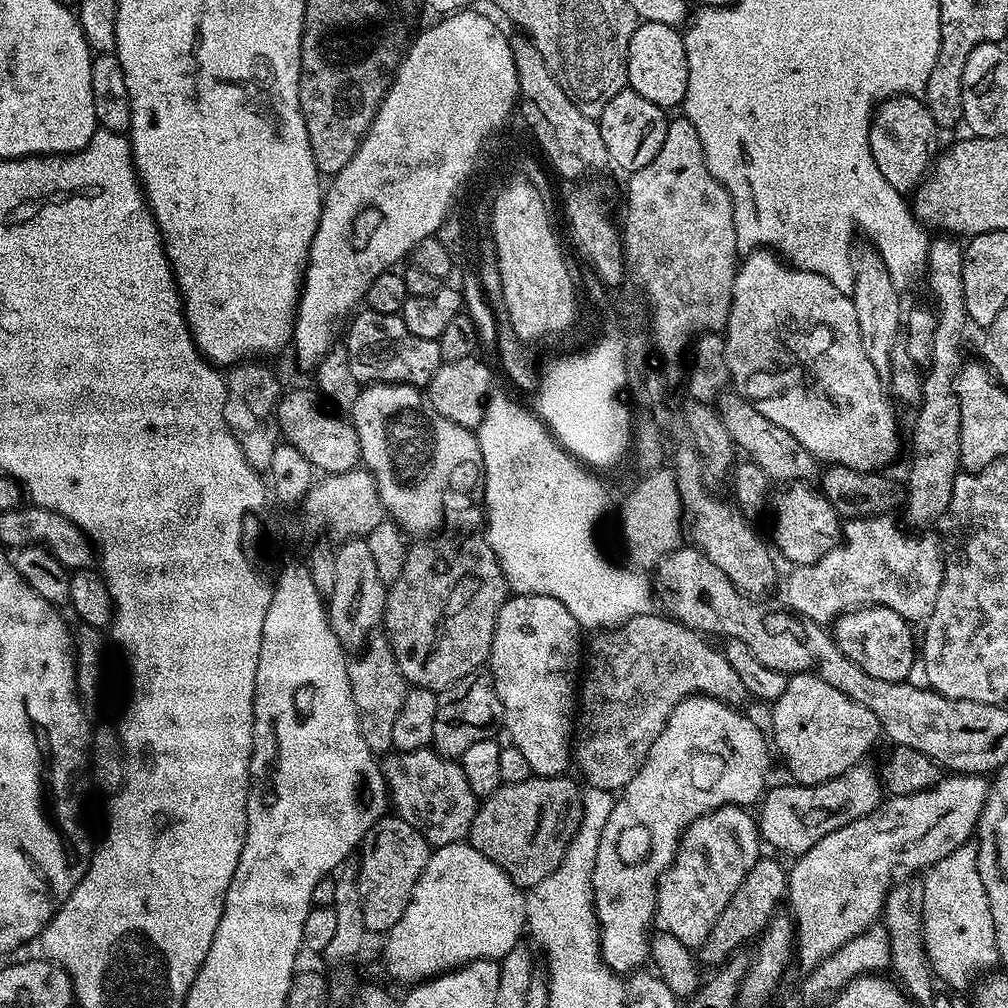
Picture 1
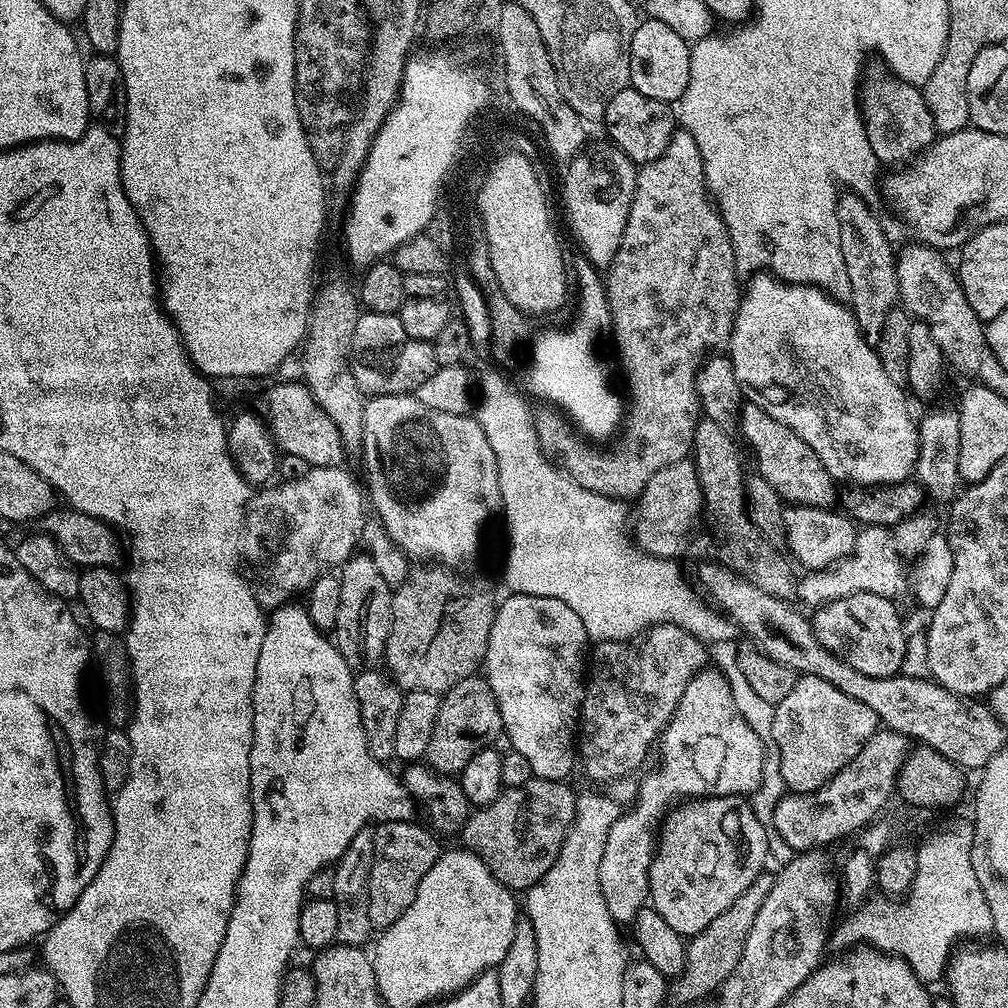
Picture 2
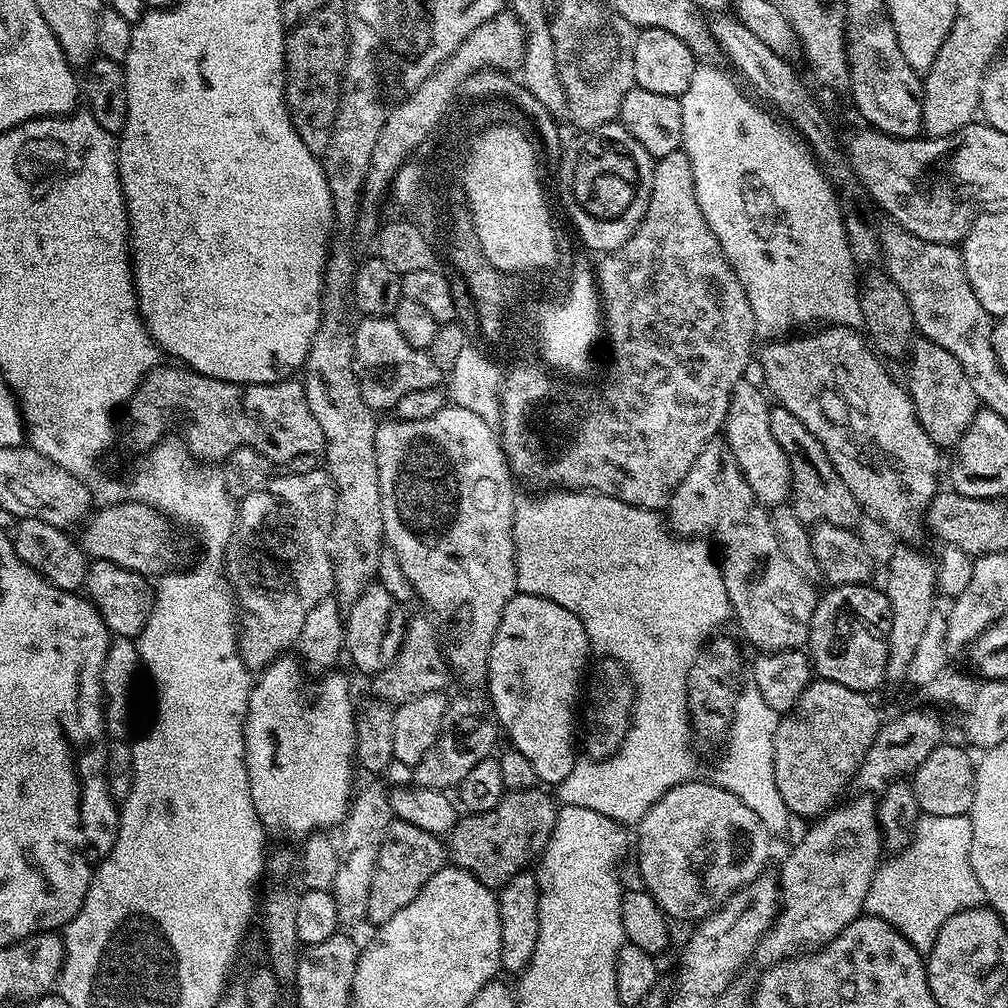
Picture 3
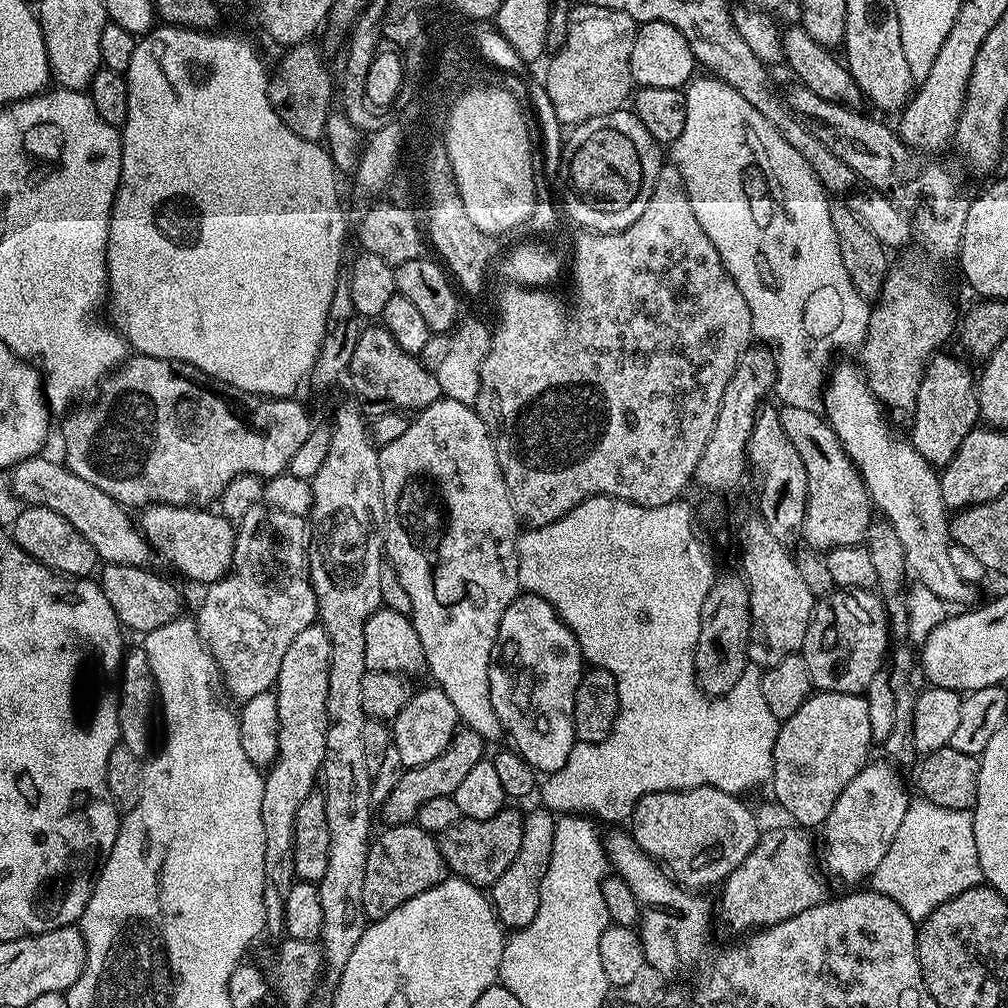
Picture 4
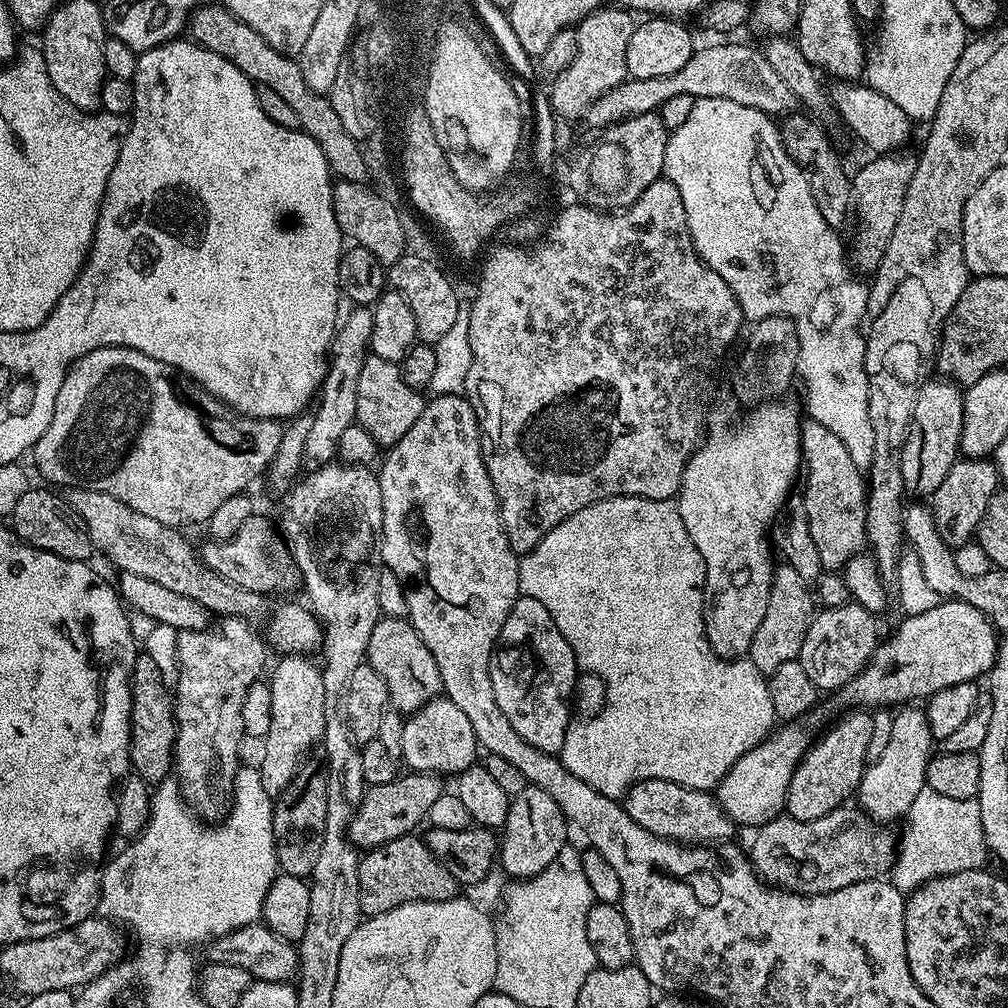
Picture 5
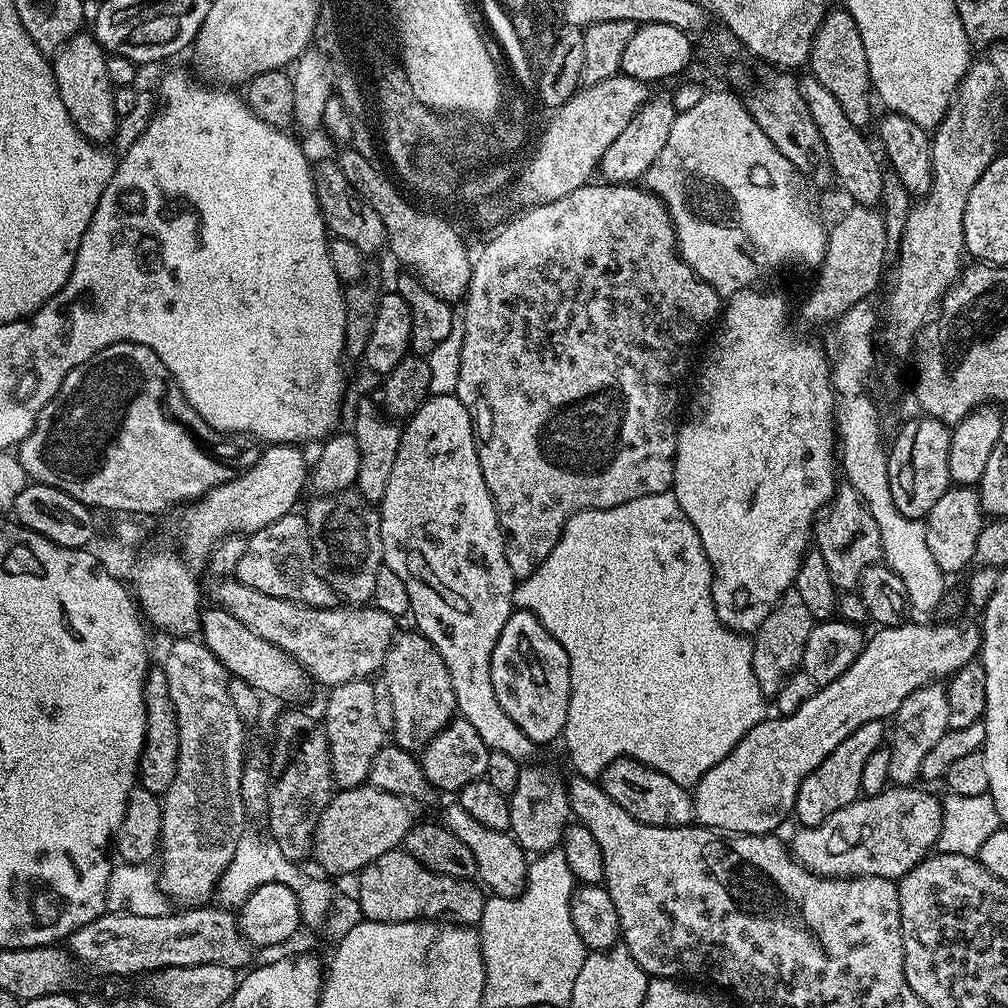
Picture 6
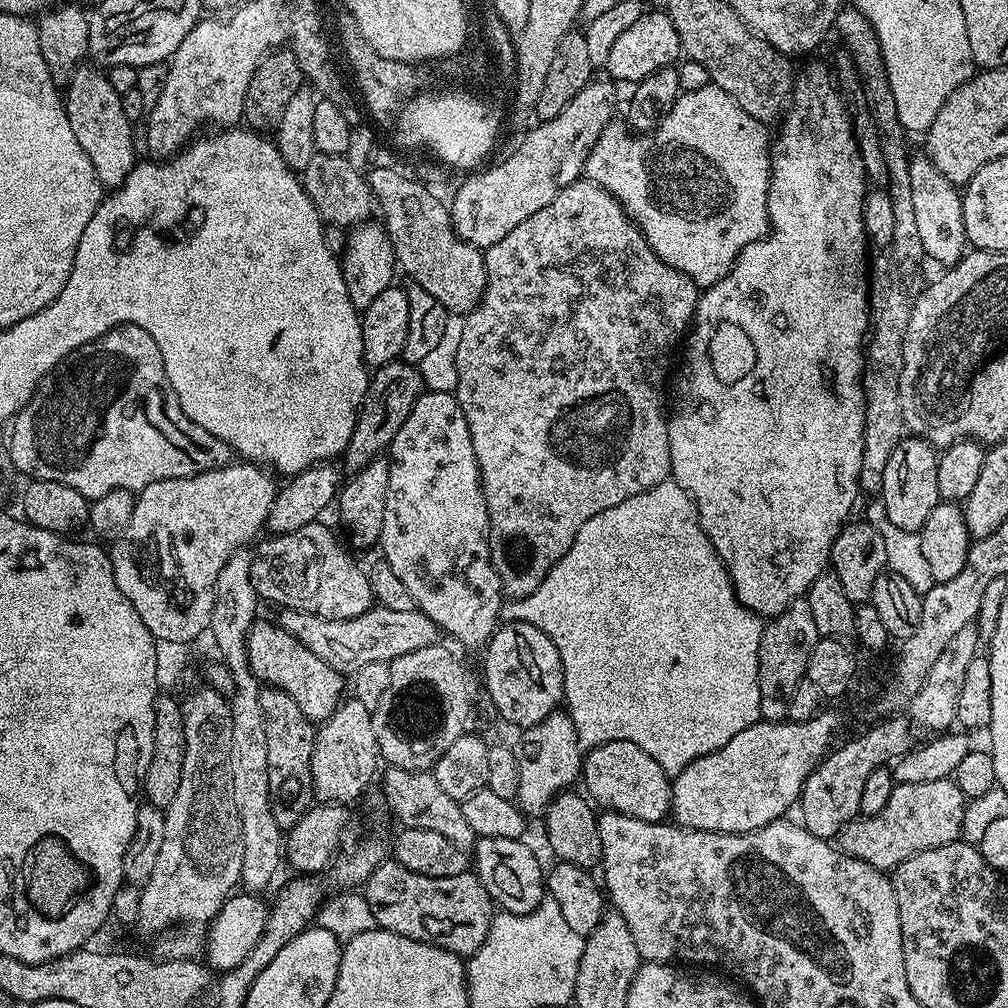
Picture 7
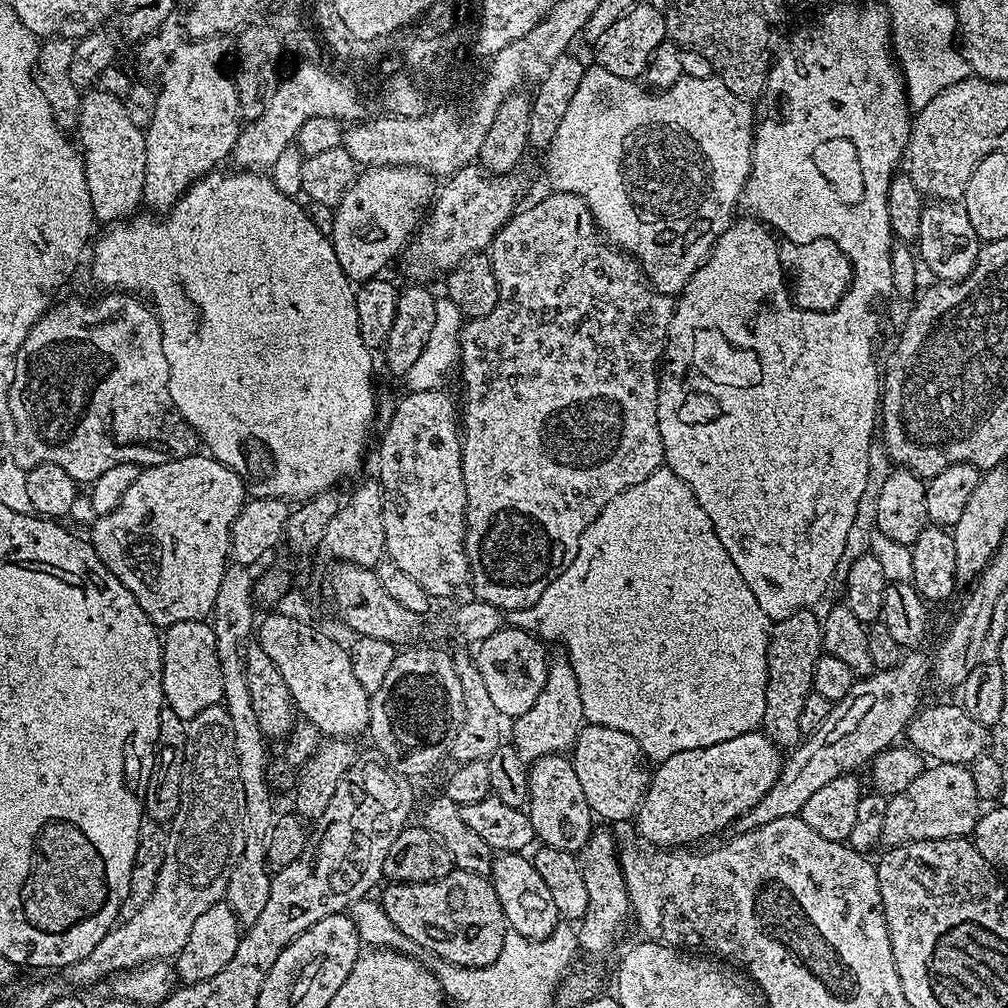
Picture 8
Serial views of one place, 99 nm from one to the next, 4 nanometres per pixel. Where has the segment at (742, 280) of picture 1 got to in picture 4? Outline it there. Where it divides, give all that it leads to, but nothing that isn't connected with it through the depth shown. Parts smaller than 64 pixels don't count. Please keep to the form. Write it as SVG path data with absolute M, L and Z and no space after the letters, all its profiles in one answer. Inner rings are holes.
M838 364L831 369L822 392L823 411L832 425L833 434L844 445L848 459L864 479L864 487L868 489L879 515L887 520L894 534L898 534L909 573L913 577L916 575L915 579L938 599L945 602L953 600L960 604L956 606L971 605L977 589L958 578L958 570L954 570L950 563L950 512L944 507L937 469L928 464L907 439L892 436L893 425L884 405L870 390L863 367Z

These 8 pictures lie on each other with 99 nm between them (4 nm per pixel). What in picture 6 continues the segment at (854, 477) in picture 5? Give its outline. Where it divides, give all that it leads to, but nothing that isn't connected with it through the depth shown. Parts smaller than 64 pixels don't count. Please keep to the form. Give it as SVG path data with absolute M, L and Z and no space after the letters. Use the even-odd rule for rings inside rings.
M846 482L837 487L828 507L814 521L814 544L826 558L826 567L830 570L830 578L838 590L852 590L859 585L862 574L872 564L881 563L882 534L878 534L878 522L864 507L858 490L854 490Z

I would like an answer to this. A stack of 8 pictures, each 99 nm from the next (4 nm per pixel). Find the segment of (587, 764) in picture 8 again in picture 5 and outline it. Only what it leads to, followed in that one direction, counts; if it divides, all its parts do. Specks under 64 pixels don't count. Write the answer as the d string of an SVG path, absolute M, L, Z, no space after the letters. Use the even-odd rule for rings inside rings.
M643 780L628 787L622 803L626 814L630 814L630 818L642 826L642 830L650 830L650 834L674 840L677 844L712 846L733 839L732 819L721 810L720 803L711 791L699 792L665 780Z

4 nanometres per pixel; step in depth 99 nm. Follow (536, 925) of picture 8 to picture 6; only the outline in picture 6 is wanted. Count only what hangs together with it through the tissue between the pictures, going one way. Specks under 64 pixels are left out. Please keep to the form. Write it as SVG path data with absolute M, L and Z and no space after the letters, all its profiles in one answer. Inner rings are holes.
M452 802L452 805L445 810L442 823L454 835L462 838L466 846L470 846L476 863L476 876L479 883L489 893L498 896L520 896L522 894L526 886L530 860L511 834L490 830L490 826L482 826L482 822L478 822L478 818L470 818L470 814L466 814L466 810L462 810L458 802Z

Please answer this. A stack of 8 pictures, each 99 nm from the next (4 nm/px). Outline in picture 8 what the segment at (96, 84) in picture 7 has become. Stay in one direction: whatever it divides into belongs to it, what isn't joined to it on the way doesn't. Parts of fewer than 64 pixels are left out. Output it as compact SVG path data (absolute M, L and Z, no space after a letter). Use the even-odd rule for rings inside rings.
M88 90L80 97L80 113L74 129L80 135L78 151L84 158L86 186L90 190L92 214L101 225L127 220L141 207L146 178L144 129L134 126L126 114L124 101L99 90Z

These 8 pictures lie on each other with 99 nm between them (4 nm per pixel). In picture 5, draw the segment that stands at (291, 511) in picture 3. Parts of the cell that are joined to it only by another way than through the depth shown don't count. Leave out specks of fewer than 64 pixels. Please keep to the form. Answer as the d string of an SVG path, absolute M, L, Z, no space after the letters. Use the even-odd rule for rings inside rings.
M225 616L219 623L217 628L209 626L200 632L176 633L178 671L174 677L174 770L184 803L208 822L219 821L230 811L232 787L242 764L240 743L246 740L242 706L250 686L263 677L260 675L268 664L270 653L265 637L263 640L248 625L251 623L247 619Z

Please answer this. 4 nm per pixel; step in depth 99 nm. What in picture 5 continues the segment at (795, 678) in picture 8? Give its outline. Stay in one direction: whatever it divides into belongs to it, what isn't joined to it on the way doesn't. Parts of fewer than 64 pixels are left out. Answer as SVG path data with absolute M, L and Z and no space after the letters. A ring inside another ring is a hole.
M786 562L781 563L773 571L772 585L768 591L766 602L766 614L762 614L762 626L752 639L752 645L748 648L747 659L751 660L758 670L765 674L771 674L782 666L782 662L790 662L797 659L802 650L802 642L806 638L806 630L810 630L814 615L814 592L809 581L798 578L794 566Z

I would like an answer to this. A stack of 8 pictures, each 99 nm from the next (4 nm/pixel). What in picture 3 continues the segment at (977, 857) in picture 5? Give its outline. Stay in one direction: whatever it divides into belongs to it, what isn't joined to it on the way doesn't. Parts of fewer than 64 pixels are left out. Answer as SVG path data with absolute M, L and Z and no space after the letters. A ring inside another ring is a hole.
M921 815L916 821L916 828L912 831L912 841L891 858L885 859L877 868L874 878L870 882L870 890L866 890L864 899L864 912L870 916L881 916L886 922L890 922L897 930L909 940L914 947L920 949L921 953L928 953L934 946L934 938L938 938L938 930L942 930L942 922L954 914L958 914L967 908L978 908L985 903L982 886L978 886L978 878L974 878L974 866L970 866L970 842L972 841L972 822L968 816L926 816Z

